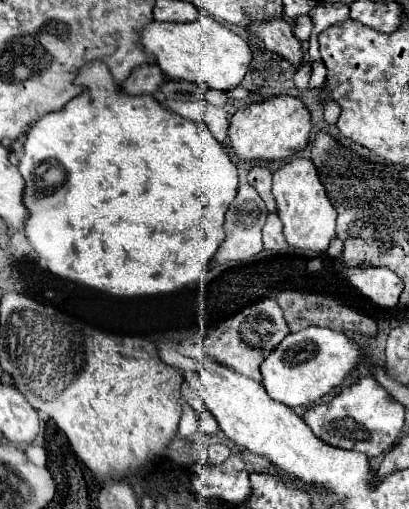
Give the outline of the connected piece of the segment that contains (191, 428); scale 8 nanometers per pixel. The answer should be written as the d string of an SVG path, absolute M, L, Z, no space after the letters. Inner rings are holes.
M182 401L182 409L184 409L184 415L182 415L182 421L180 421L180 429L178 429L178 435L182 439L188 439L192 437L196 431L198 431L198 421L196 421L196 413L194 409Z

